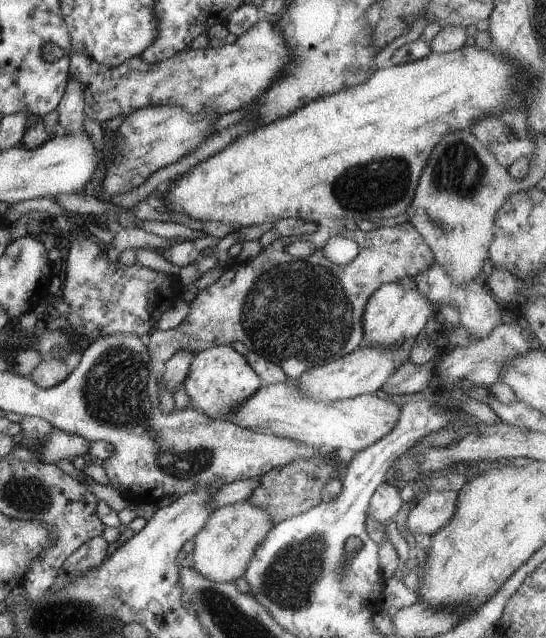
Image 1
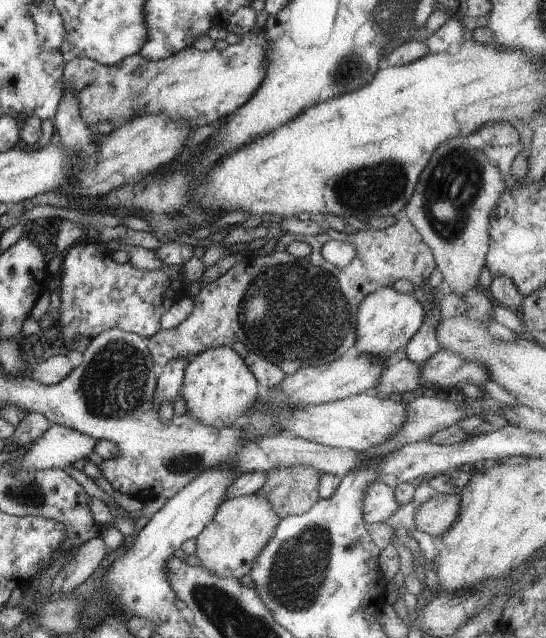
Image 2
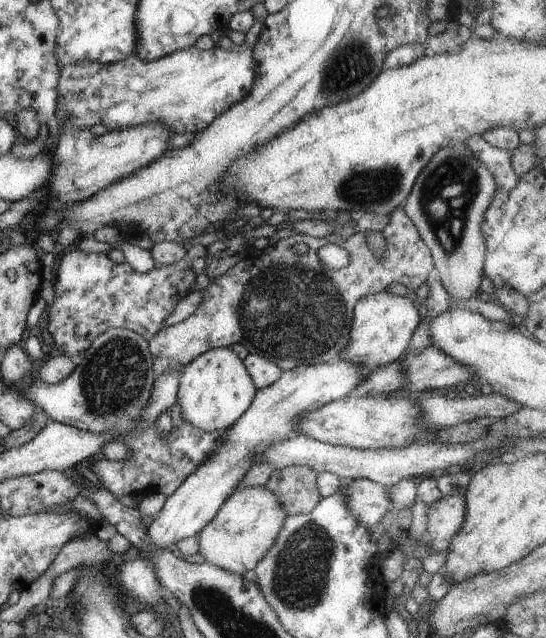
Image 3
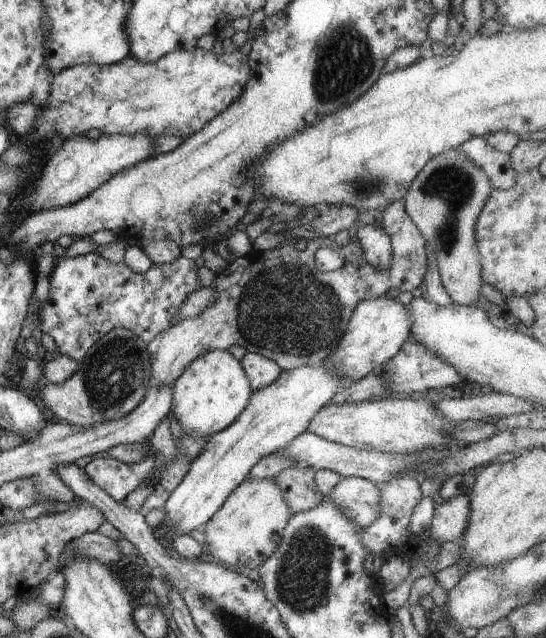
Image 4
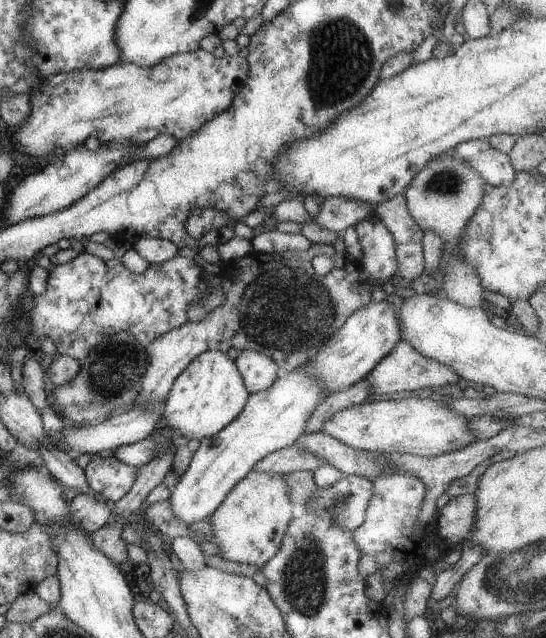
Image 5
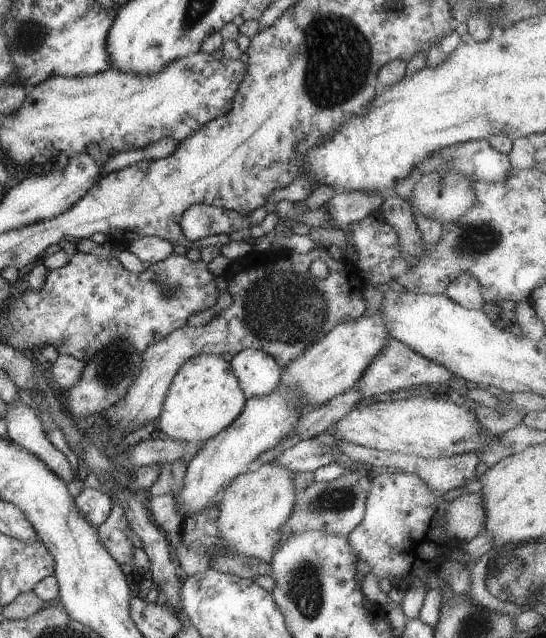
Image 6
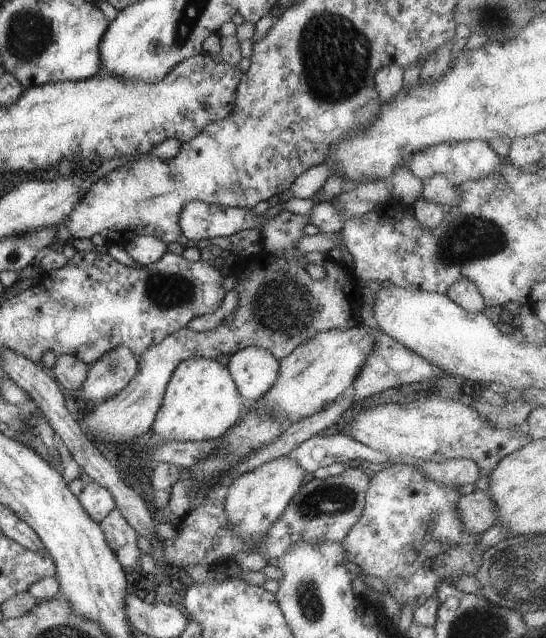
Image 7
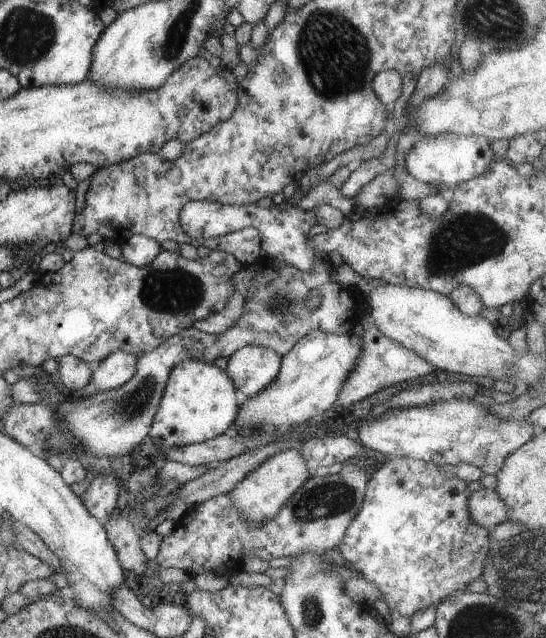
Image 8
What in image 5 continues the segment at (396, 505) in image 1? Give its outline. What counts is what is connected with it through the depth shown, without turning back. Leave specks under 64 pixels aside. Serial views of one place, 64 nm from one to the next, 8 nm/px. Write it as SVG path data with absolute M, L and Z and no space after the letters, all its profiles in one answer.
M344 475L328 488L318 488L304 504L308 514L330 512L334 522L342 528L355 531L366 520L374 483L366 476Z

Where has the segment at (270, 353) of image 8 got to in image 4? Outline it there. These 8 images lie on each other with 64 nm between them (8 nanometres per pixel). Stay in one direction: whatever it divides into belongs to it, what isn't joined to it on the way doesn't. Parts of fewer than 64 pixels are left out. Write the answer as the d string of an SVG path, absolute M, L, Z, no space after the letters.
M246 352L240 364L250 382L252 392L270 386L282 371L273 360L252 352Z

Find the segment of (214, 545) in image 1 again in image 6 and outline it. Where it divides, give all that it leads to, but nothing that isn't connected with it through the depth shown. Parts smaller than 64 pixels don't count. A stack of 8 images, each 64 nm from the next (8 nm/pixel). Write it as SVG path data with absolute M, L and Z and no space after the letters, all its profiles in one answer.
M265 463L260 469L238 476L223 490L216 505L219 511L217 528L228 556L250 558L262 563L272 561L283 540L282 526L295 510L295 474L281 465Z

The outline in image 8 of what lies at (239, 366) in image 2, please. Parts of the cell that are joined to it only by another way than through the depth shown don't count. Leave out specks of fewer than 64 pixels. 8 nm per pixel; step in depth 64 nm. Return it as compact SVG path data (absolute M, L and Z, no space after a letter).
M198 357L184 360L170 372L158 412L154 415L149 435L153 443L168 452L170 448L186 446L216 438L232 431L240 405L236 402L236 388L224 370Z

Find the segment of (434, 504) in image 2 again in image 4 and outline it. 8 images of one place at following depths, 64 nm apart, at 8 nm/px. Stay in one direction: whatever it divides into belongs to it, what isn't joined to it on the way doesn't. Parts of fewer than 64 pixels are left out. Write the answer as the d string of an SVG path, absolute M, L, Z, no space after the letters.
M460 494L447 498L442 504L436 505L431 522L431 535L441 544L462 540L468 520L470 520L469 495Z

